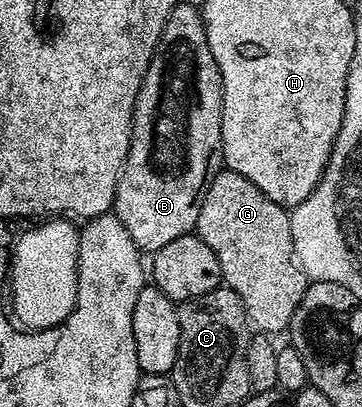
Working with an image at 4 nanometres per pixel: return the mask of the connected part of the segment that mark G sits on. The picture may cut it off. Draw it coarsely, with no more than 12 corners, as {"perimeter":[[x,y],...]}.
{"perimeter":[[224,167],[194,233],[249,322],[285,332],[310,284],[289,210]]}

